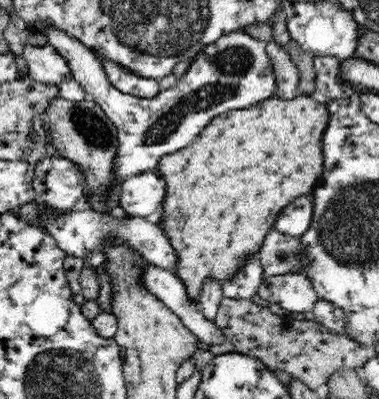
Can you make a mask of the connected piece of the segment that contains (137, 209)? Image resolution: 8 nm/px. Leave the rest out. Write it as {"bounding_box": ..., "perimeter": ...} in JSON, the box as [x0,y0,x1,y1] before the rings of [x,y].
{"bounding_box":[119,170,166,217],"perimeter":[[[150,170],[123,180],[119,203],[130,217],[146,217],[161,210],[165,194],[166,181],[156,170]]]}

